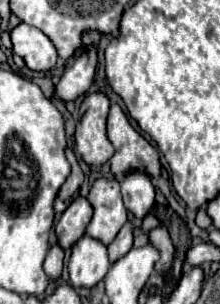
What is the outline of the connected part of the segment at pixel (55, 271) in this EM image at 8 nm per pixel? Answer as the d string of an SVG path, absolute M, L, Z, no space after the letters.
M59 245L51 247L47 259L45 259L45 273L51 281L57 281L63 271L63 249Z

